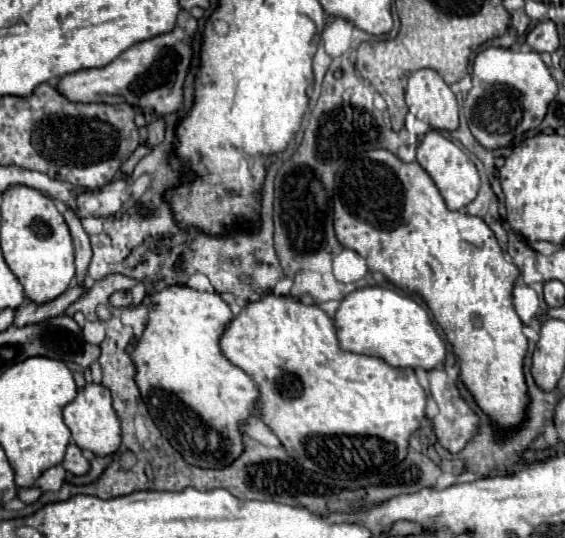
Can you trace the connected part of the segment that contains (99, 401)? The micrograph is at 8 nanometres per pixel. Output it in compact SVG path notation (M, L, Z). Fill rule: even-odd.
M86 384L84 390L78 392L74 402L64 406L64 424L72 432L72 440L82 448L90 450L96 456L110 456L120 448L120 418L112 406L112 394L108 392L106 386L98 384Z

